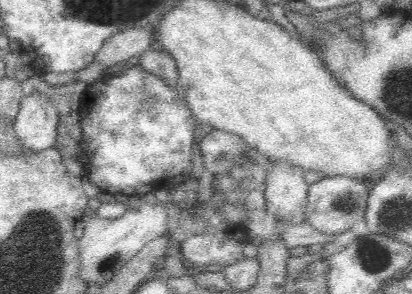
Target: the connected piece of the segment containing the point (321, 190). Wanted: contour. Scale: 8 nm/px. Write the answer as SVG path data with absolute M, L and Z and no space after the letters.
M322 178L310 186L308 204L306 204L306 220L322 234L336 238L342 232L348 232L358 220L366 218L368 208L368 190L370 182L358 182L350 178Z

